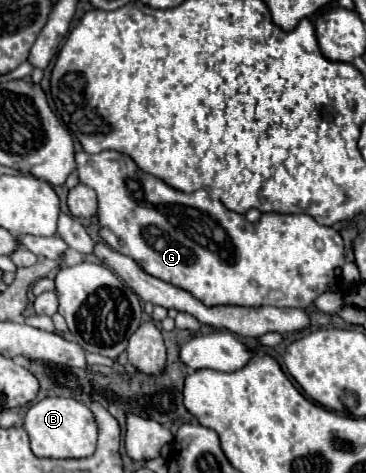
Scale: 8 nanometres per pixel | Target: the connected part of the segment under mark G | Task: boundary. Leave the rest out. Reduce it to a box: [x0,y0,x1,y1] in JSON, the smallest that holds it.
[76,151,344,309]

